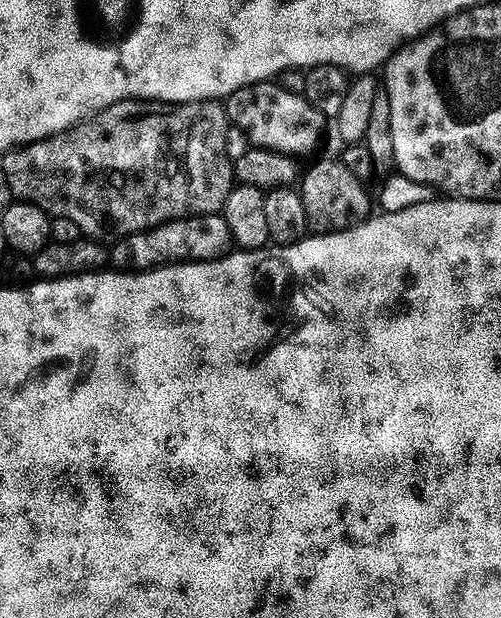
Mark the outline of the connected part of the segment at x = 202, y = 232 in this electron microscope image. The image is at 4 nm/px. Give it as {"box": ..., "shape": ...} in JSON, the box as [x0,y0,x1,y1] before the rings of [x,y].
{"box":[108,213,234,271],"shape":[[[221,213],[193,215],[187,219],[161,223],[150,231],[123,235],[109,248],[108,259],[115,268],[123,271],[148,271],[152,267],[165,267],[167,263],[198,263],[202,259],[219,259],[231,250],[233,243],[234,238]]]}

